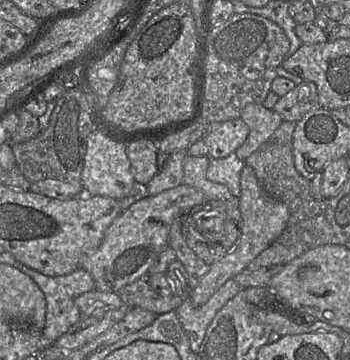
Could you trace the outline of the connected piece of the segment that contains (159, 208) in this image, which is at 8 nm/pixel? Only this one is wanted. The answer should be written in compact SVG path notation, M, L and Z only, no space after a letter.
M182 183L155 196L144 196L121 212L107 228L97 250L82 257L80 268L92 275L94 290L118 293L122 287L146 277L151 264L169 246L168 236L174 218L185 215L206 200L201 190Z

